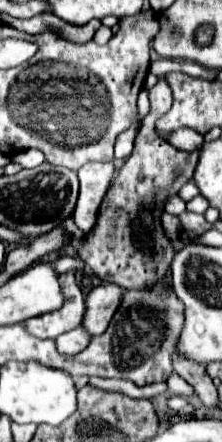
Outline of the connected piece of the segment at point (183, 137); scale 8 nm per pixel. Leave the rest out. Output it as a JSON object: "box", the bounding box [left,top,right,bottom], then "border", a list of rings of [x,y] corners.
{"box":[168,129,204,151],"border":[[[180,129],[180,131],[172,131],[168,135],[168,141],[176,147],[176,149],[182,149],[182,151],[198,151],[204,143],[202,135],[192,131],[192,129]]]}

